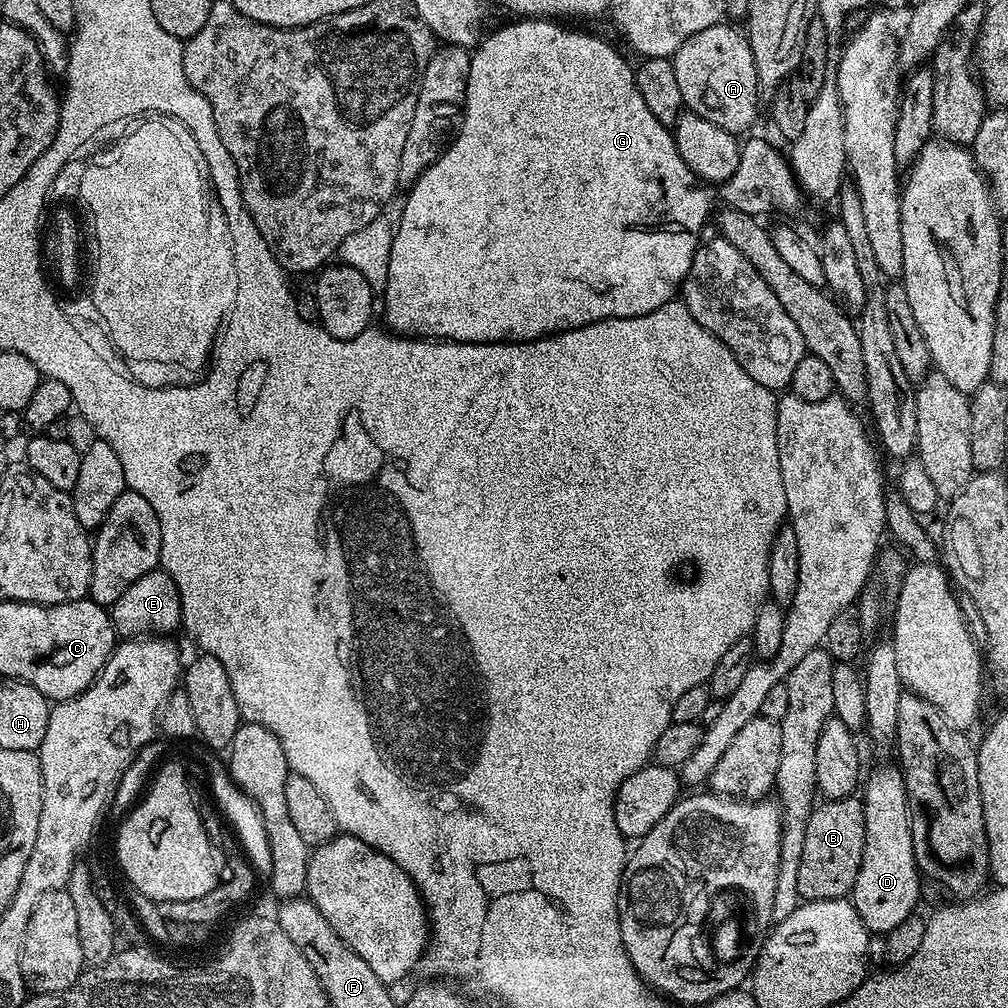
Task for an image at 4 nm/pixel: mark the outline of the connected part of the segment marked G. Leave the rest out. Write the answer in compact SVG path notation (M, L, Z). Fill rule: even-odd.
M516 18L513 21L513 24L504 24L501 28L494 29L488 37L484 36L475 45L474 51L471 53L470 78L464 103L464 122L452 145L416 179L411 188L407 189L405 196L408 197L404 200L404 208L399 209L400 221L396 223L394 242L390 246L390 278L386 282L386 290L382 293L384 320L392 327L389 329L393 333L413 338L427 338L432 342L454 344L522 344L524 340L540 340L544 336L557 336L559 332L569 332L599 320L634 318L642 314L650 314L677 299L686 274L690 270L690 262L694 262L694 254L701 245L699 232L704 224L709 223L710 217L713 215L712 196L708 193L709 185L697 178L686 166L686 162L682 162L676 145L671 143L670 128L661 124L653 114L650 114L645 99L639 93L633 65L628 65L627 58L610 41L603 40L602 37L595 36L592 32L579 32L576 28L563 28L560 25L563 23L552 18Z

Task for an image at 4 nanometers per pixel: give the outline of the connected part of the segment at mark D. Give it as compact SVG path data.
M895 763L880 764L869 776L867 773L862 784L862 799L866 814L866 846L862 850L862 866L850 899L869 933L886 934L917 911L922 881L922 873L914 858L906 782L899 767Z

